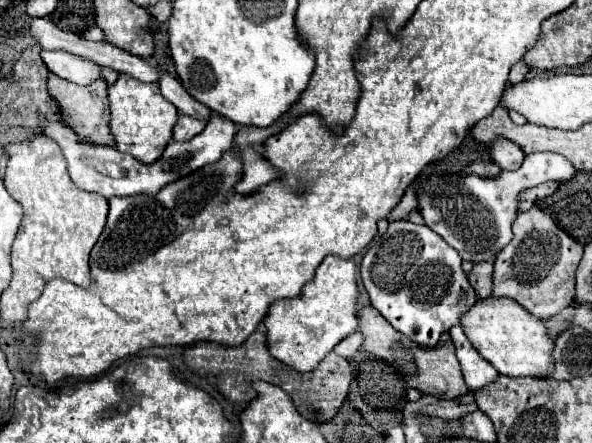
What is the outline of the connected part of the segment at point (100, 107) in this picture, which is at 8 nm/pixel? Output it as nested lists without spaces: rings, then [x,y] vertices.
[[[49,72],[47,78],[49,96],[59,106],[59,116],[65,126],[69,126],[81,142],[89,142],[95,146],[115,146],[115,140],[109,132],[109,104],[107,104],[107,82],[103,78],[93,80],[89,86],[77,86],[69,80],[63,80]]]

